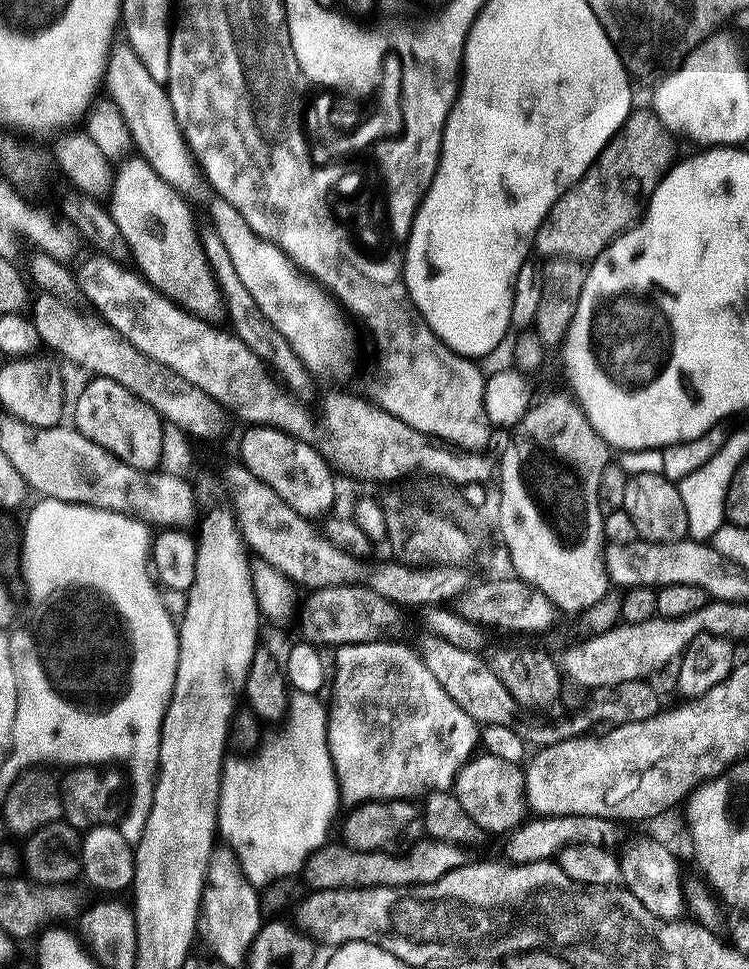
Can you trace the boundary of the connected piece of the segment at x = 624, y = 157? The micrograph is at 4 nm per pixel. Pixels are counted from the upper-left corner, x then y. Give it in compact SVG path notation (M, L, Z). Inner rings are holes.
M639 108L629 112L586 174L582 174L573 188L560 195L541 222L534 248L544 258L569 256L581 262L591 262L643 217L660 179L677 163L678 155L677 137L664 121L657 118L655 111Z

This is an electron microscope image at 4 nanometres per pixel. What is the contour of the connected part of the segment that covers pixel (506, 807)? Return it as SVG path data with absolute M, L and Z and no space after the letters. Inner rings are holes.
M487 754L473 755L467 764L462 765L460 773L456 775L454 794L458 802L462 802L462 810L466 810L466 814L470 814L470 818L474 818L474 822L478 822L478 826L482 826L488 834L492 832L511 833L525 823L530 812L525 769L520 764L502 762L502 758L494 758Z

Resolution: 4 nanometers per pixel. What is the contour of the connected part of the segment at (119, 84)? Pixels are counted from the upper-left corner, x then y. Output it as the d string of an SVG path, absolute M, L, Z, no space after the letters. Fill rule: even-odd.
M117 47L109 57L105 71L104 84L111 94L109 97L122 114L125 127L135 147L137 144L141 151L141 157L148 161L152 169L168 185L182 194L188 194L188 191L197 186L200 172L176 120L167 89L151 78L132 48L119 48Z

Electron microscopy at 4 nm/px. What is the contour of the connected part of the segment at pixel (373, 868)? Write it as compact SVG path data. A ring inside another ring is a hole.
M431 838L421 839L403 854L359 852L342 842L332 843L325 842L321 848L315 848L305 860L302 880L309 889L321 892L331 888L407 888L413 884L429 884L466 860L460 845Z

